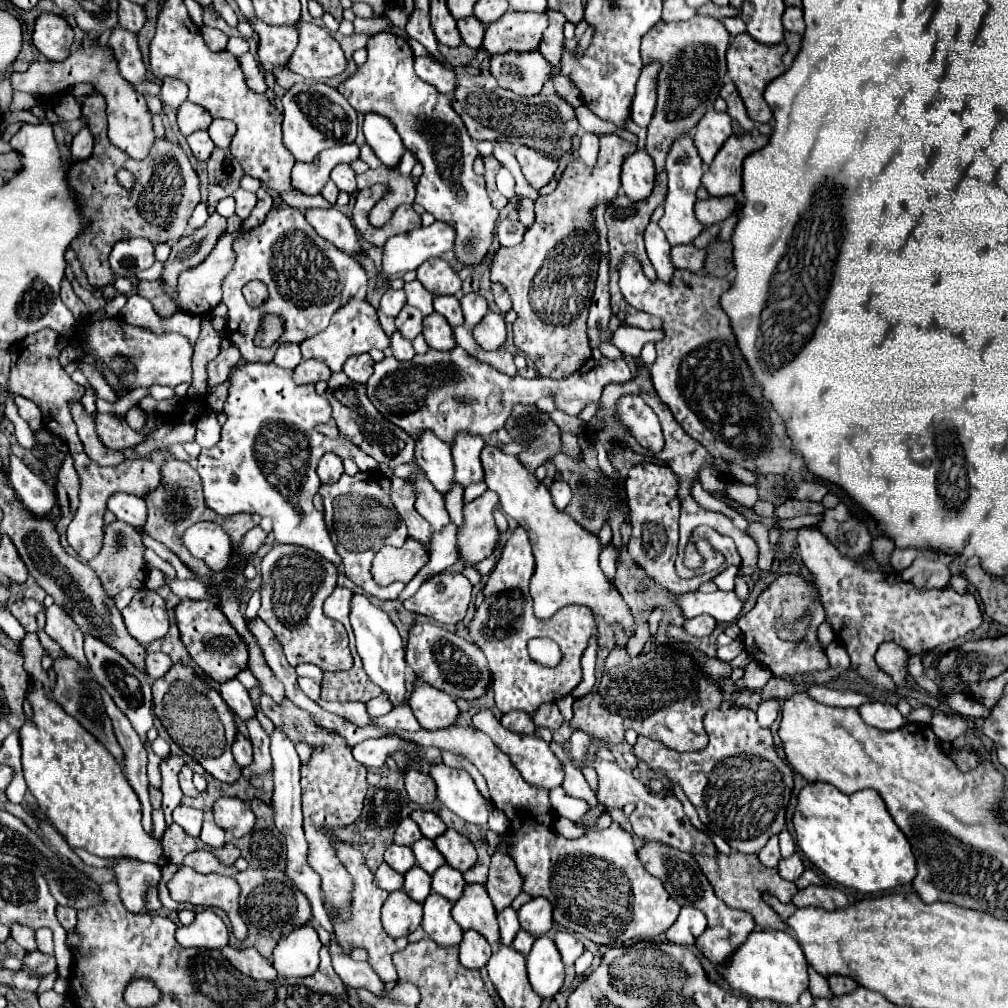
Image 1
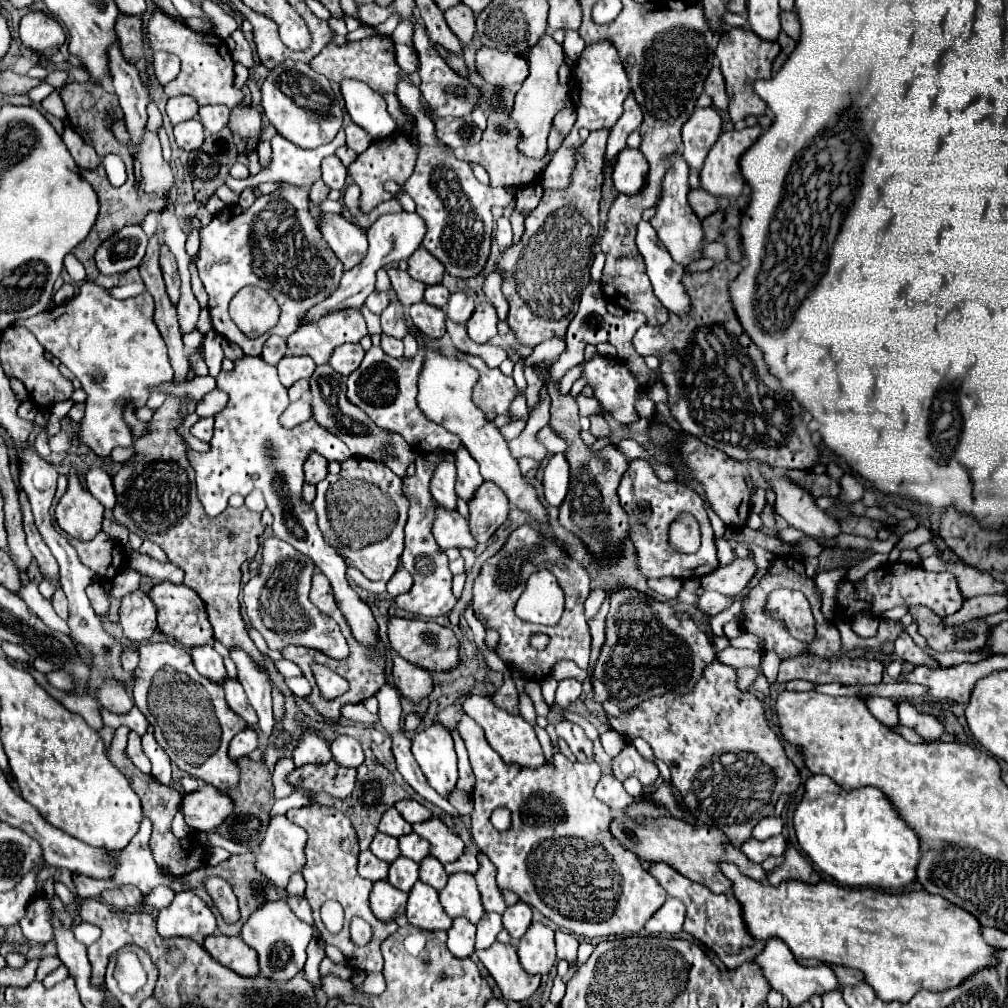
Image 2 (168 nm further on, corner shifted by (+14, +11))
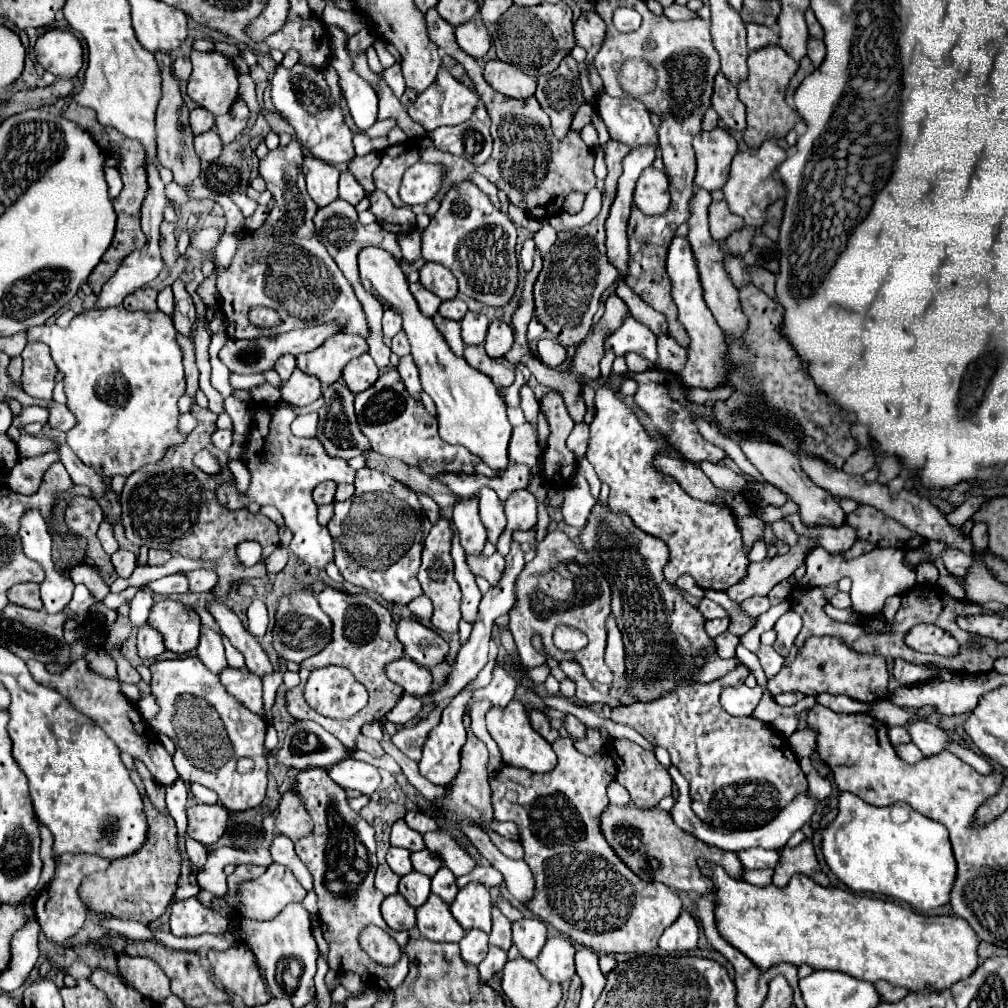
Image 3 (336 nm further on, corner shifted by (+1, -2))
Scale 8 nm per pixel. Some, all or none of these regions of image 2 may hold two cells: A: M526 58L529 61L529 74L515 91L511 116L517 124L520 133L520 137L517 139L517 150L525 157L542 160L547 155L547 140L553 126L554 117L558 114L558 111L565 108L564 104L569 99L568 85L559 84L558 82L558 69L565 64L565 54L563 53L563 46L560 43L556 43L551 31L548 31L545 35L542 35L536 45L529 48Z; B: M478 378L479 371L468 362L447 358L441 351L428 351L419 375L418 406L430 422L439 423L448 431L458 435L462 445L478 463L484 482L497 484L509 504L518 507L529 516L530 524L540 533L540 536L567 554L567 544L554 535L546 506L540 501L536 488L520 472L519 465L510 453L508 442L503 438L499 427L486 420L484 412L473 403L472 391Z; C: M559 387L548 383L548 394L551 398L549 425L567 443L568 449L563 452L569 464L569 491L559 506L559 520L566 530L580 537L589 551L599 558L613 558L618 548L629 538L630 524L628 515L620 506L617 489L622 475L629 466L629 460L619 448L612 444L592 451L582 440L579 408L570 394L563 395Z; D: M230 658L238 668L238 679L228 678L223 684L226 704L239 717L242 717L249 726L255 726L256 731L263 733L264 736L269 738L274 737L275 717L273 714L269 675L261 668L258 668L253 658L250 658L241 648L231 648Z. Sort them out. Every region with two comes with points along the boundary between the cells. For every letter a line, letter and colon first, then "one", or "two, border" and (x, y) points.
A: one
B: one
C: one
D: two, border (236, 680), (242, 687), (247, 702), (255, 712), (255, 726)

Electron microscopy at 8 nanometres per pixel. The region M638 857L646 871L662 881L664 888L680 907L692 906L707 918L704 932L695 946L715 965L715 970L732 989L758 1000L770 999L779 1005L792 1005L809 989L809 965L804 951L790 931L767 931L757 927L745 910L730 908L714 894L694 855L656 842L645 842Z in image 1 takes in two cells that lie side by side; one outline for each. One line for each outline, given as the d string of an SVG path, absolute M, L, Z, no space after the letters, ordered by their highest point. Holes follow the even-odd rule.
M645 842L644 846L638 850L638 857L646 871L662 881L668 894L678 902L680 907L692 906L700 910L707 918L707 925L702 935L696 940L695 946L714 965L726 965L736 950L739 950L747 938L758 929L752 914L745 910L730 908L714 894L712 885L704 877L694 855L656 842Z
M758 928L729 958L726 965L715 965L715 970L732 989L741 994L758 1000L774 1000L779 1005L796 1004L802 992L809 989L809 965L804 951L790 931L767 931Z

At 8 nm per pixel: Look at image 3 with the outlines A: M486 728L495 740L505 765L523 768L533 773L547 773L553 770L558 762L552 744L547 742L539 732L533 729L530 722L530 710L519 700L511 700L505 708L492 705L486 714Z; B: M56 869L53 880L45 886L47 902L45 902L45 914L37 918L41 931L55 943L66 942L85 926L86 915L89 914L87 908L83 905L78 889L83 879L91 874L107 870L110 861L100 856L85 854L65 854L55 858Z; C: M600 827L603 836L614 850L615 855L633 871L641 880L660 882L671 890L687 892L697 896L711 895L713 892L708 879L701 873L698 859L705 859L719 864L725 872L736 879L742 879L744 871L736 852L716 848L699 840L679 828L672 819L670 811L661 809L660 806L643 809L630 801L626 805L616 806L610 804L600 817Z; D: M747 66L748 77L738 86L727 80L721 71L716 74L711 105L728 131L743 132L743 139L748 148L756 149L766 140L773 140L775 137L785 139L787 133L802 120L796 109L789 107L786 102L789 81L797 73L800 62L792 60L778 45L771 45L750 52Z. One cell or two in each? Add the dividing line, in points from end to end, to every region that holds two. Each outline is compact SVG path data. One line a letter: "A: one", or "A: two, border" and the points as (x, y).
A: one
B: one
C: one
D: two, border (738, 86), (737, 97), (745, 108), (744, 132)

